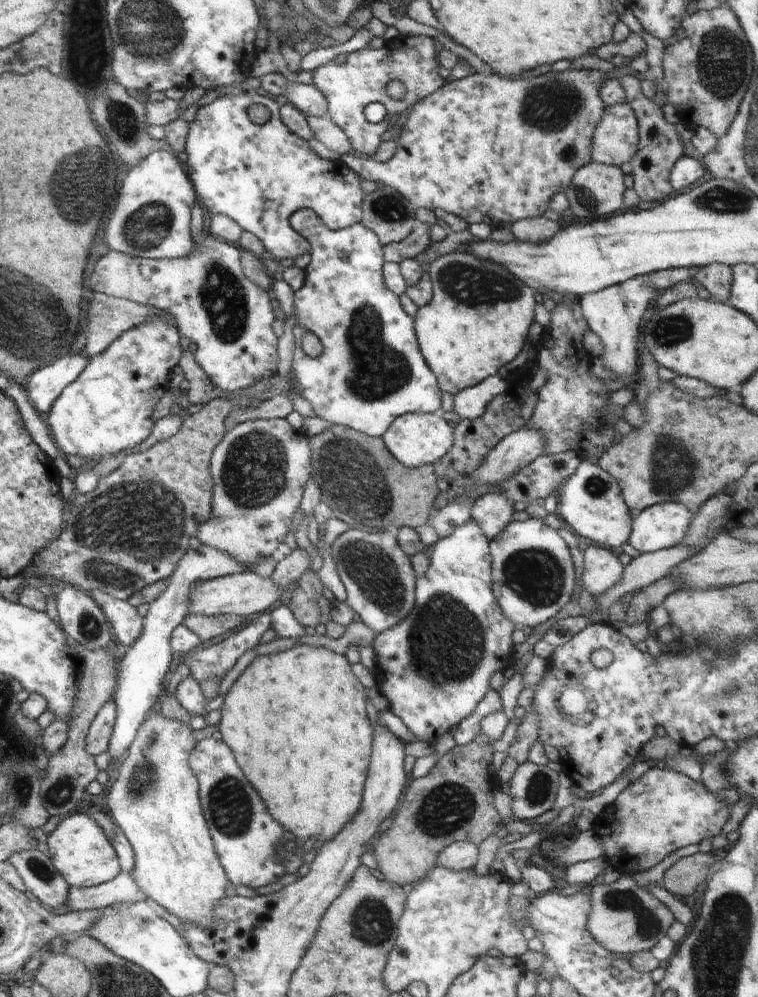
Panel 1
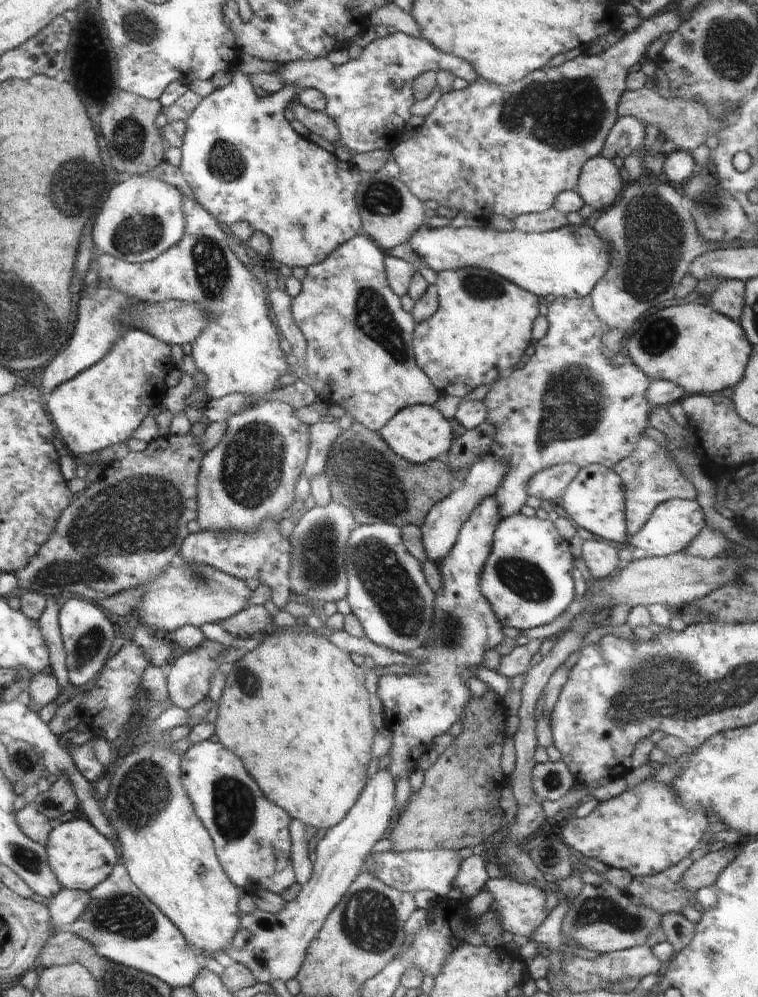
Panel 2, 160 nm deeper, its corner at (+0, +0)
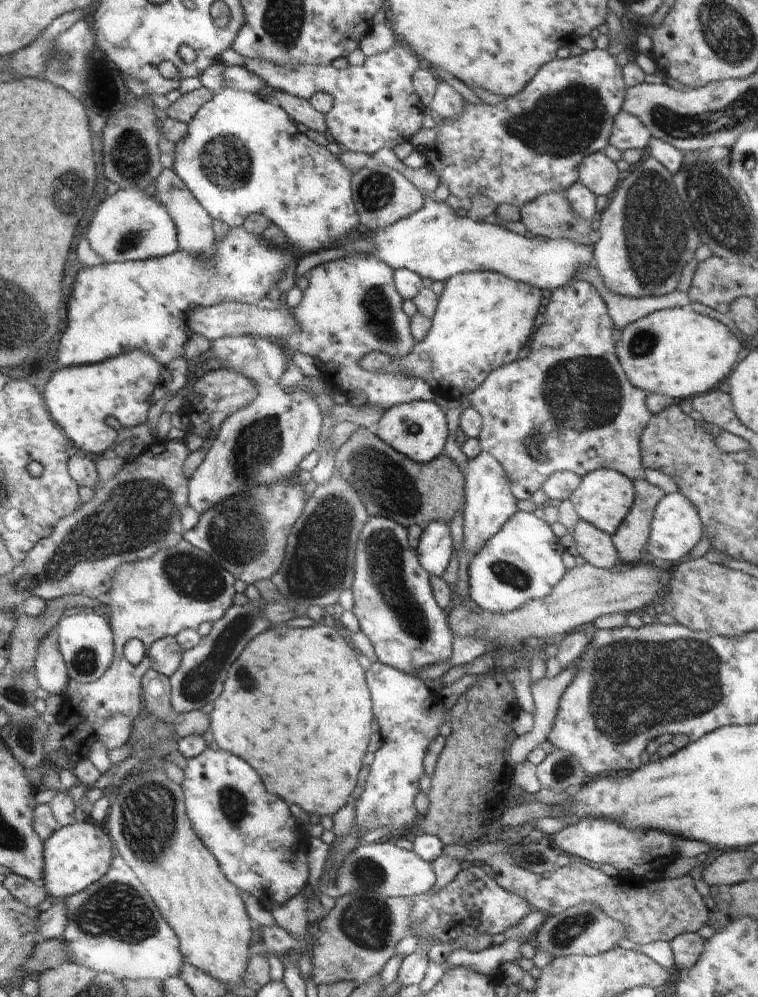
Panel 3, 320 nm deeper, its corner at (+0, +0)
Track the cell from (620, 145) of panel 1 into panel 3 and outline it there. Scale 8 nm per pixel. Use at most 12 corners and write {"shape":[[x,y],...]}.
{"shape":[[620,111],[609,143],[622,152],[643,150],[652,138],[638,117]]}

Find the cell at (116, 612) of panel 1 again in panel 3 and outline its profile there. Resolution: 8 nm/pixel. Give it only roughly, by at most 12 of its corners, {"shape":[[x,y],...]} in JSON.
{"shape":[[164,637],[146,650],[151,667],[169,677],[183,650],[176,637]]}

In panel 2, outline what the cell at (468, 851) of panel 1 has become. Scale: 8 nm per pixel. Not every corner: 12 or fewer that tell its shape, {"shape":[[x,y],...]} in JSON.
{"shape":[[448,849],[370,854],[362,870],[412,895],[449,893],[462,862]]}

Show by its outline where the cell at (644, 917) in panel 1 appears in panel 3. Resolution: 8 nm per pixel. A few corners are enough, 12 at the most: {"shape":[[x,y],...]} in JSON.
{"shape":[[580,903],[546,916],[533,941],[555,959],[597,955],[622,923]]}

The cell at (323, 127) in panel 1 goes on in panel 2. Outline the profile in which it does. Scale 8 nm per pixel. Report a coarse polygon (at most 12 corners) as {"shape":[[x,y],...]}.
{"shape":[[297,101],[291,108],[295,120],[333,144],[338,127],[325,112]]}

